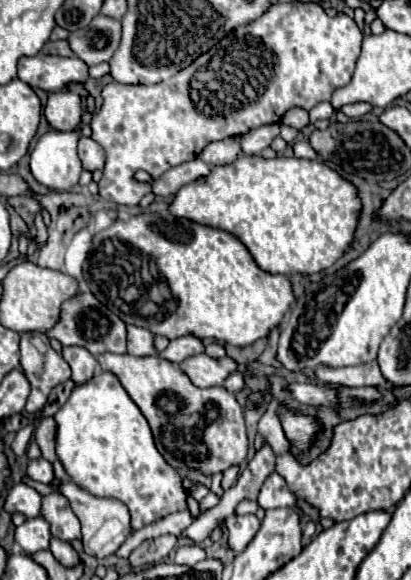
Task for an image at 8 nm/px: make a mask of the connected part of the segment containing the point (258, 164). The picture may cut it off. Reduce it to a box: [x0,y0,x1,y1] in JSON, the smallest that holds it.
[169,156,361,276]

